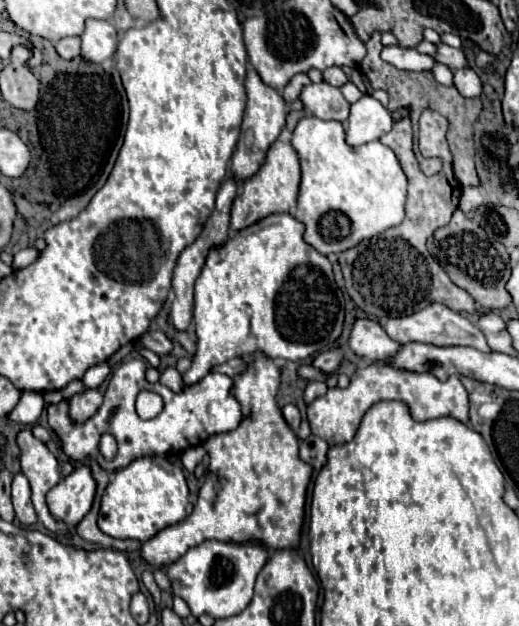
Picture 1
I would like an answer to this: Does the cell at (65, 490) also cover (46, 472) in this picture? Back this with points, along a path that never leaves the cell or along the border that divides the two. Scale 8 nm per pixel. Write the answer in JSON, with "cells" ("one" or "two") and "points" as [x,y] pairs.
{"cells":"two","points":[[62,477],[62,480],[47,494],[46,501],[51,514],[57,520],[62,520],[65,524],[76,527]]}

